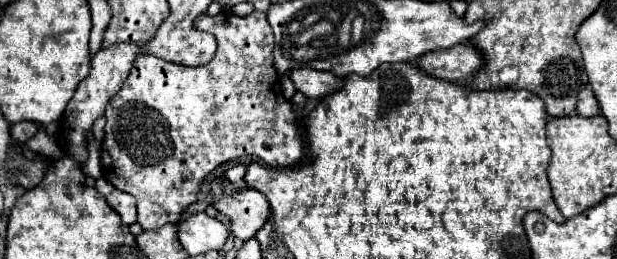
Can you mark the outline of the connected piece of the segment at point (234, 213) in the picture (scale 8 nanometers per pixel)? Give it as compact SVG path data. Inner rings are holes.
M219 175L219 177L215 177L215 179L211 181L209 193L211 193L211 197L215 199L215 201L213 201L213 207L215 207L223 217L229 219L229 225L231 225L233 235L239 237L239 239L243 239L243 241L247 241L247 239L255 237L257 229L263 227L263 223L267 221L267 217L269 217L269 201L265 199L265 195L261 195L259 191L255 191L255 189L251 189L251 187L235 189L233 193L227 193L227 191L223 189L223 183L225 183L225 177L223 177L223 175Z

